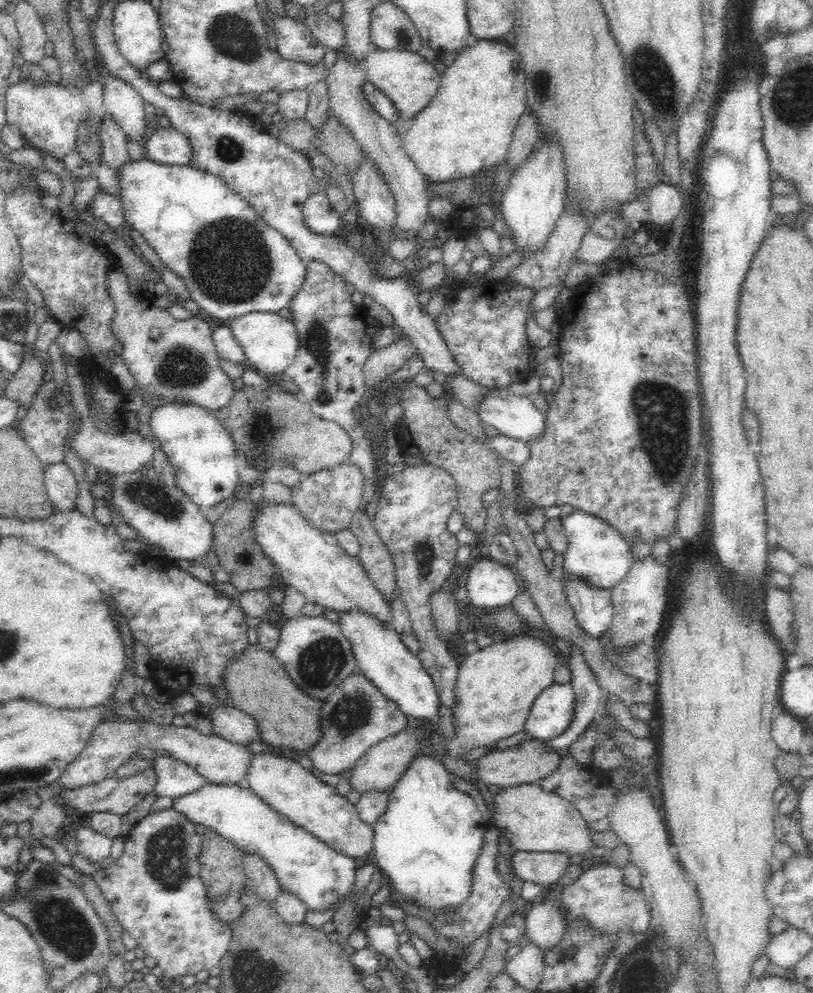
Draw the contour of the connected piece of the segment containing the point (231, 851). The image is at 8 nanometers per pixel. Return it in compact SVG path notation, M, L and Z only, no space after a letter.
M206 829L199 856L201 866L199 876L207 889L208 904L211 905L211 911L214 913L216 920L228 924L238 919L244 911L244 906L238 901L238 896L247 888L246 882L242 877L243 855L244 853L228 839L210 829Z

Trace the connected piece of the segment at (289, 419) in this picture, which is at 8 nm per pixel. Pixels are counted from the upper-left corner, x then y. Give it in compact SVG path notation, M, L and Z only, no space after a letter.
M244 386L235 391L231 402L226 407L221 407L215 417L236 444L236 454L242 454L246 460L252 460L256 464L264 464L264 468L275 472L288 464L304 477L347 463L351 455L352 441L349 434L339 424L312 413L309 405L300 396L283 390L282 386L268 386L266 390Z

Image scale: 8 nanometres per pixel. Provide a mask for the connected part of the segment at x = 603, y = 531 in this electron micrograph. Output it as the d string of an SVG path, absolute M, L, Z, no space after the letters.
M576 508L560 517L560 523L568 540L563 565L565 578L580 579L590 587L611 589L627 575L633 565L633 552L611 524Z

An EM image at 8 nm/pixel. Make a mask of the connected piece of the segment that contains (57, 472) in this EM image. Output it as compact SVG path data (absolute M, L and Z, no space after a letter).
M64 461L52 462L44 468L44 482L47 495L55 512L68 512L76 506L78 483L74 473Z

